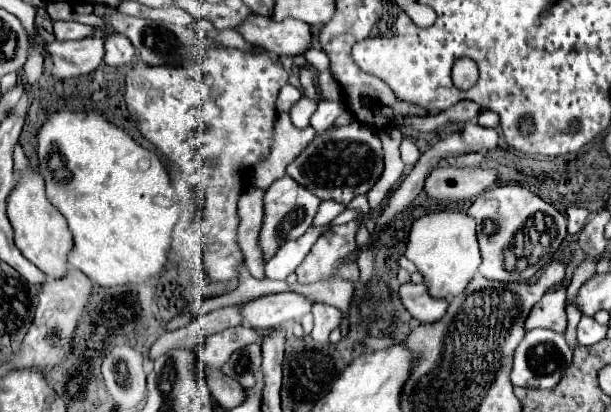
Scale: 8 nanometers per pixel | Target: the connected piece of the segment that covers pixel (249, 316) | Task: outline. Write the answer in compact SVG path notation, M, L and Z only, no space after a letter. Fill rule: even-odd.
M279 292L247 300L241 304L243 326L265 330L291 322L299 322L307 312L311 312L313 302L297 292Z

